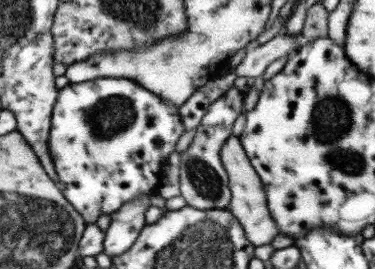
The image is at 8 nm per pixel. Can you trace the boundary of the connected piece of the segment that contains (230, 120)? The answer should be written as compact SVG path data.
M233 86L213 103L202 122L196 127L194 139L180 155L180 193L188 206L199 210L226 209L230 206L232 201L230 176L223 165L222 150L226 146L226 141L233 136L235 119L245 113L243 99L245 90Z

